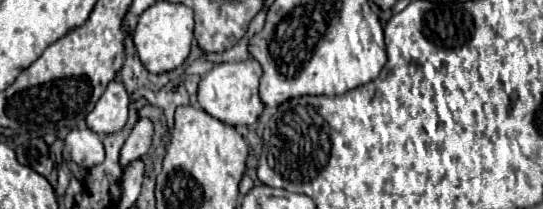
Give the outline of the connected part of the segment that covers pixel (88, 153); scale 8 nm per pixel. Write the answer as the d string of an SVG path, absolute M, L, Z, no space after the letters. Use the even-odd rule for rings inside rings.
M90 128L68 132L64 140L64 148L70 154L70 158L82 168L92 168L104 160L102 138Z

